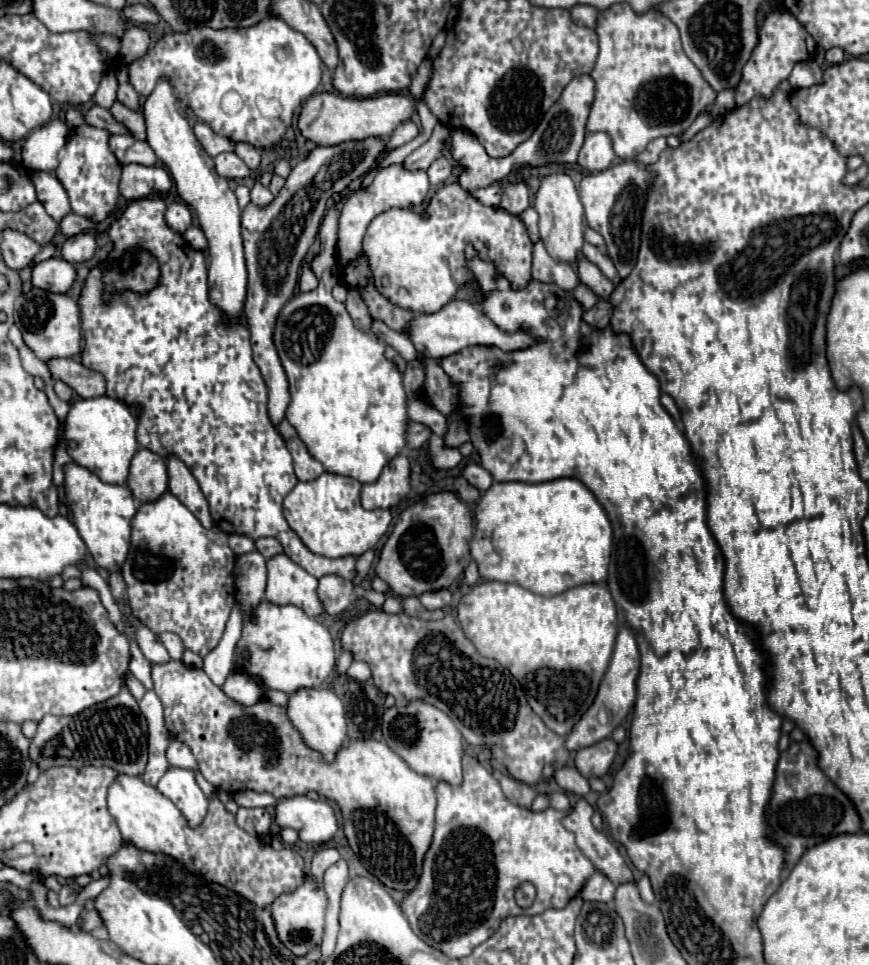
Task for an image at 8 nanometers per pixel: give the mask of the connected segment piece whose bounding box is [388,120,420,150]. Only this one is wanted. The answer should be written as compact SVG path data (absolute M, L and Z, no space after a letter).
M404 120L396 130L394 134L388 138L388 150L394 150L406 142L410 142L412 138L416 138L420 134L418 126L412 122L412 120Z

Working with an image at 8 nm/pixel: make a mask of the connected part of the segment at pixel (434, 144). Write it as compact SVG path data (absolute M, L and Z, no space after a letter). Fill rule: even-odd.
M436 124L430 140L426 144L422 144L418 150L414 150L402 164L406 170L426 170L442 152L444 142L448 140L448 128L444 124Z

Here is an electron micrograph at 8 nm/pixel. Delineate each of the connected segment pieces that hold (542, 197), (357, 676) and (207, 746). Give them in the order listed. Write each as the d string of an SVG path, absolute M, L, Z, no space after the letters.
M550 174L546 178L542 178L540 182L540 190L536 194L534 200L534 208L540 216L538 220L538 228L540 228L540 240L544 242L548 254L556 260L556 262L564 262L564 264L572 264L578 260L578 252L584 244L584 236L582 236L582 202L578 198L576 186L572 182L572 178L568 174Z
M352 662L352 666L346 670L346 676L354 682L366 682L370 678L370 668L360 662Z
M178 660L154 664L152 682L154 692L158 694L164 706L164 722L168 732L190 746L198 762L200 774L210 784L228 794L236 794L240 790L254 790L268 792L276 798L300 796L310 790L318 792L322 798L332 800L340 806L344 834L350 842L350 848L370 874L374 874L386 888L392 890L410 894L416 888L422 876L422 862L432 844L434 834L436 790L434 782L428 776L414 772L404 760L400 760L400 756L396 756L384 742L378 740L352 740L338 752L336 760L328 764L318 752L312 752L312 748L308 748L300 740L300 734L288 720L286 708L272 704L268 698L260 698L254 706L240 706L230 700L216 684L212 684L204 670L186 668Z

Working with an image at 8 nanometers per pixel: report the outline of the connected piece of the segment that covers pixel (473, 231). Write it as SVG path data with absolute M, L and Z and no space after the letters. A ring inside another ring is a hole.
M456 182L444 184L436 190L432 200L428 202L424 212L412 212L402 208L390 208L382 214L378 214L364 236L362 250L366 252L372 272L374 272L374 284L376 288L394 304L412 310L414 314L434 314L440 312L448 302L454 300L456 292L462 286L470 286L474 290L480 290L472 270L466 262L466 248L472 246L476 254L482 260L488 260L496 266L498 276L504 276L514 290L522 290L530 284L530 266L532 266L532 240L528 236L528 230L520 216L506 212L498 206L484 206L480 204L472 194L464 192Z

